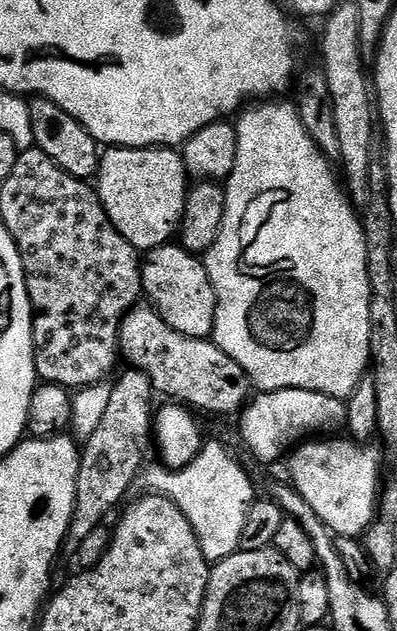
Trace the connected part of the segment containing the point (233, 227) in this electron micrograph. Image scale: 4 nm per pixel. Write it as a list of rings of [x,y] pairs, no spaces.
[[[267,98],[262,102],[255,102],[244,107],[238,113],[235,133],[237,134],[237,162],[233,166],[231,175],[225,181],[227,205],[223,229],[217,242],[213,242],[213,246],[205,254],[207,273],[211,279],[217,302],[213,333],[215,345],[225,350],[225,354],[229,354],[229,358],[233,358],[233,362],[237,362],[237,366],[245,370],[252,385],[260,393],[296,388],[329,394],[333,398],[346,401],[347,397],[353,394],[360,380],[368,375],[371,362],[371,347],[369,346],[371,287],[365,262],[365,234],[360,213],[351,203],[336,169],[335,172],[331,169],[334,168],[332,161],[324,156],[318,144],[315,144],[313,138],[306,132],[294,103],[286,104],[283,98]]]

